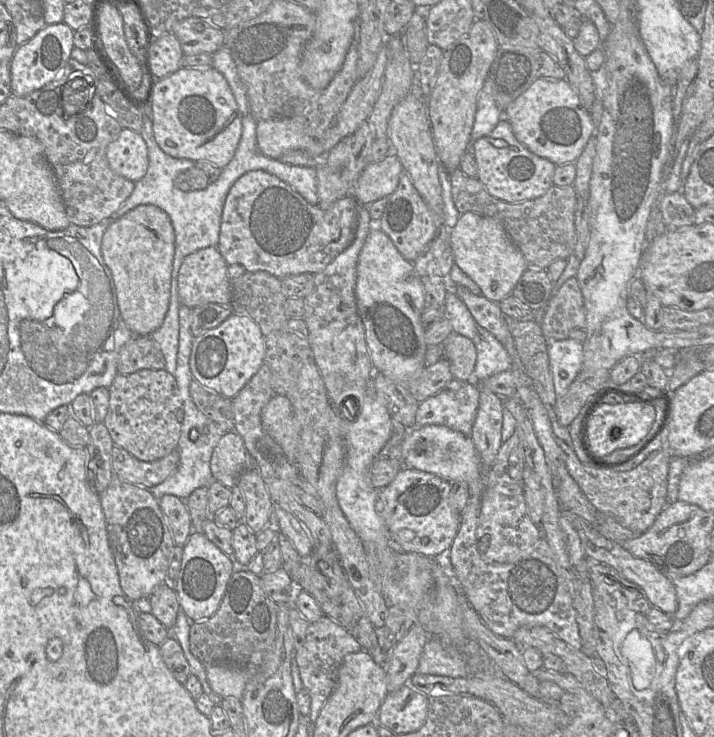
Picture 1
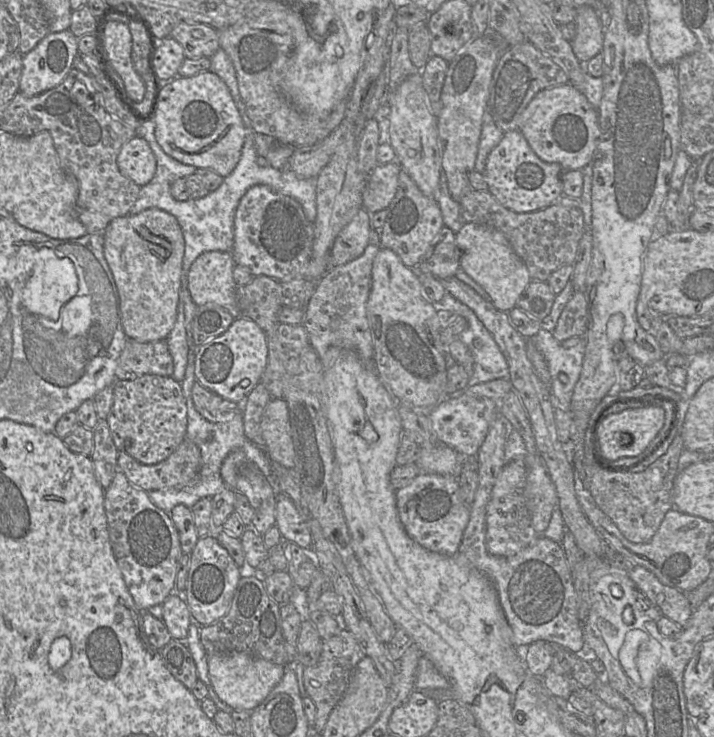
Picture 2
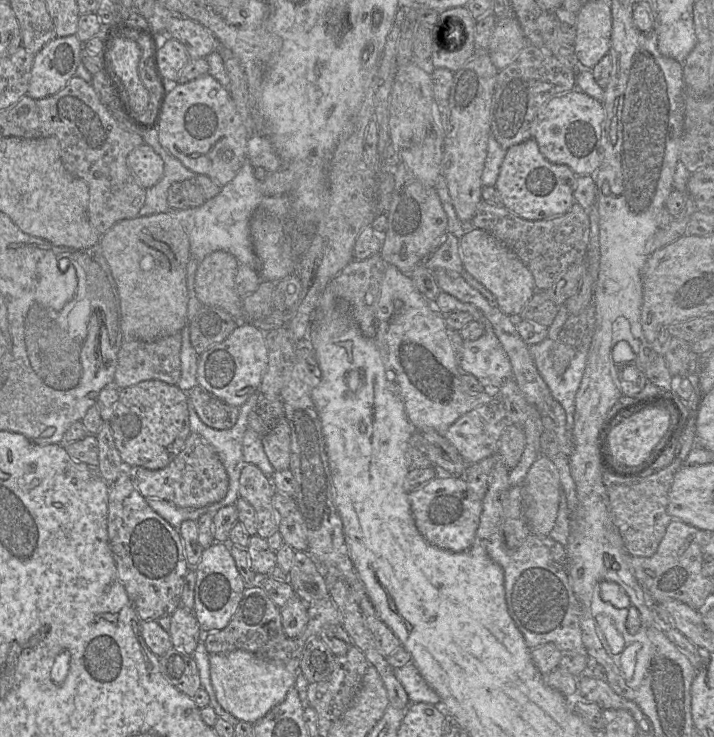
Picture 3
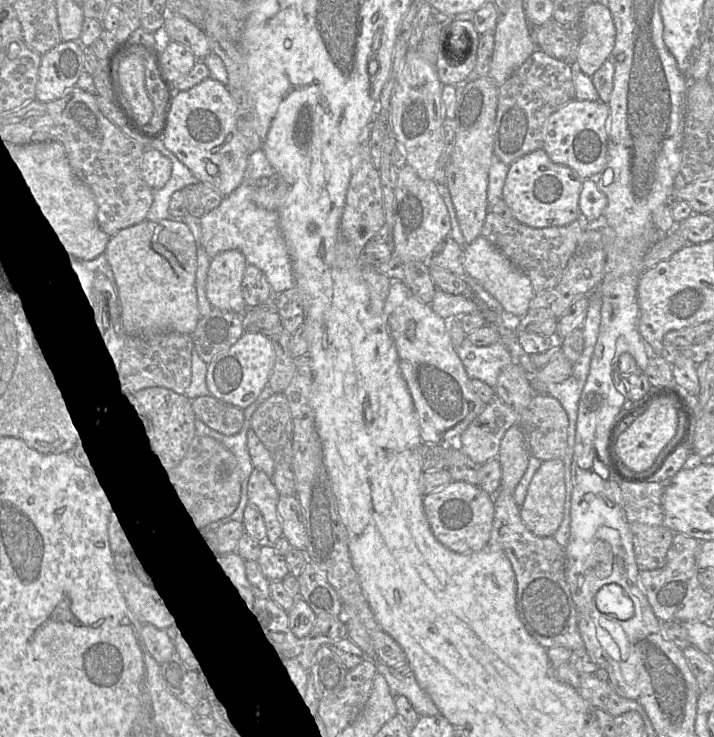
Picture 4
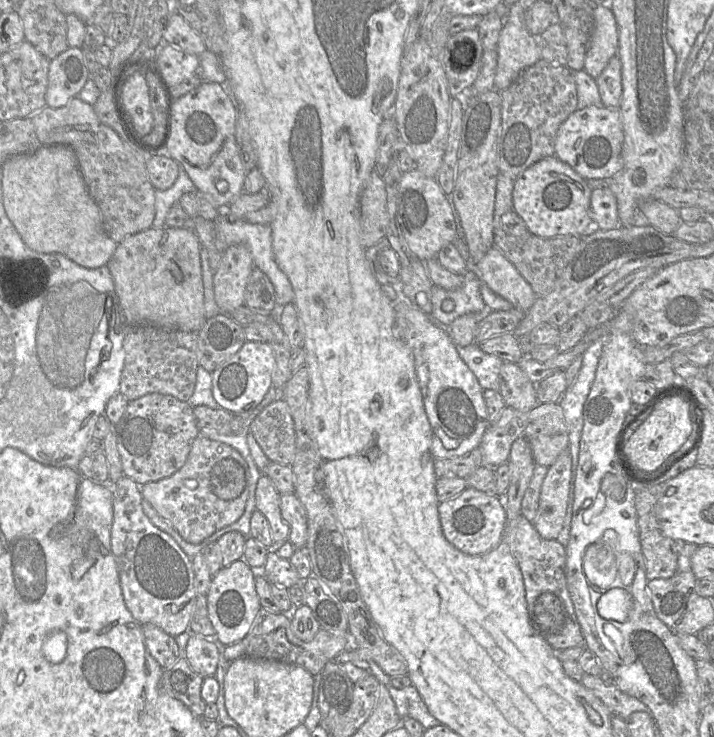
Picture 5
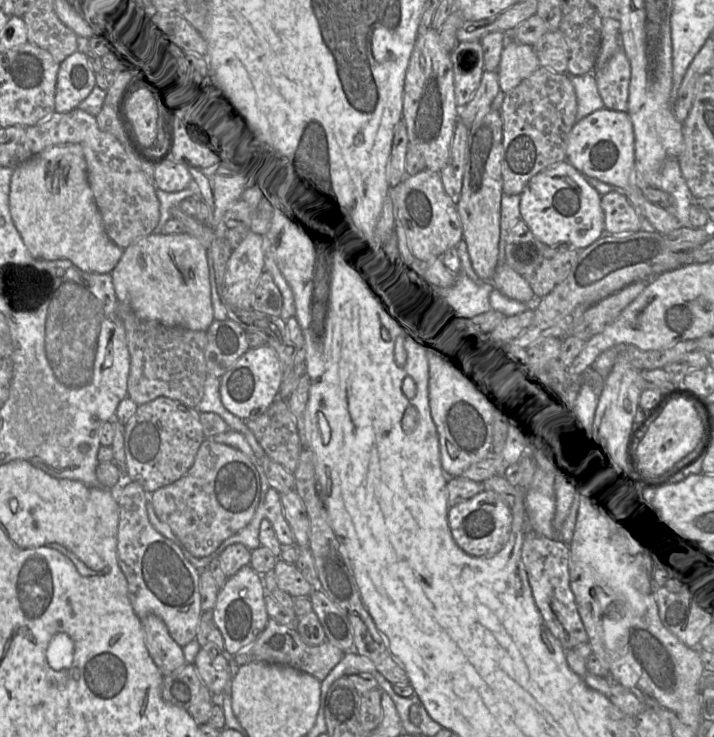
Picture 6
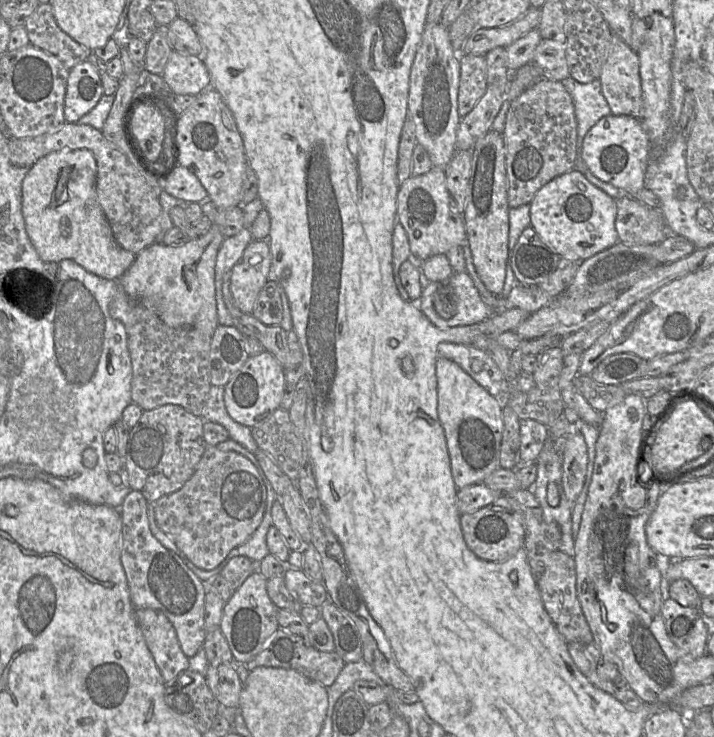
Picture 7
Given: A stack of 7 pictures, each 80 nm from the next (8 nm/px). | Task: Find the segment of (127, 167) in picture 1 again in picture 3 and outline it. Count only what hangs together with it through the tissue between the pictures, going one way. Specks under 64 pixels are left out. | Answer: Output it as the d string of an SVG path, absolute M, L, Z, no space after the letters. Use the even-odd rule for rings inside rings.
M146 143L138 145L128 154L127 166L144 189L158 183L164 173L162 158Z

